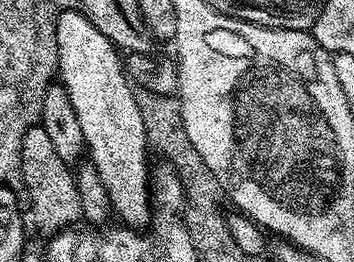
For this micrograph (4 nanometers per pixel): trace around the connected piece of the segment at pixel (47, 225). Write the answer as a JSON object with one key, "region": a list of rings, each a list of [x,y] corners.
{"region":[[[37,126],[26,130],[20,151],[18,176],[24,179],[24,188],[28,191],[26,204],[32,207],[32,216],[38,227],[45,228],[48,234],[55,234],[81,223],[80,199],[73,169],[56,153],[44,128]]]}

